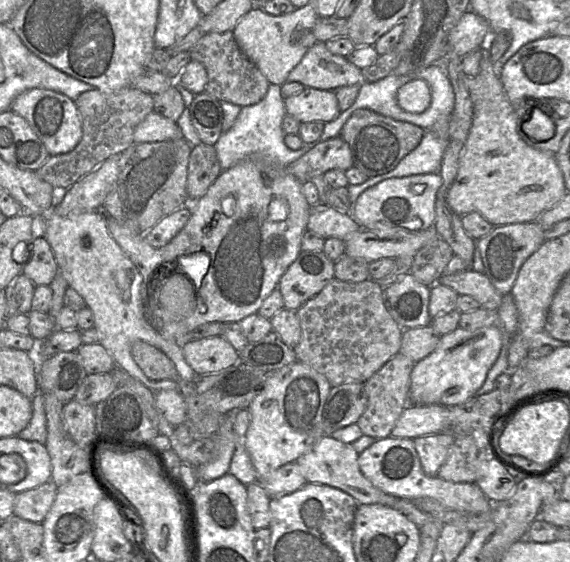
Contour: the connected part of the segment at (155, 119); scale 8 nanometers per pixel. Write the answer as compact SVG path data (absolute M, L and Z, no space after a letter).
M149 113L135 128L134 142L155 142L184 138L176 121L158 114Z

